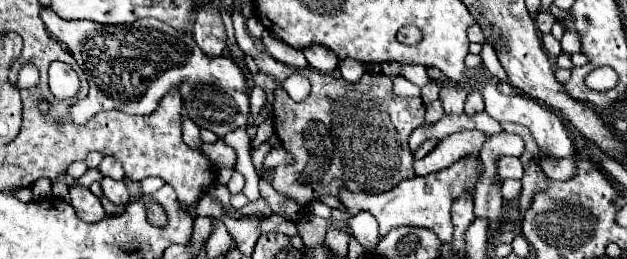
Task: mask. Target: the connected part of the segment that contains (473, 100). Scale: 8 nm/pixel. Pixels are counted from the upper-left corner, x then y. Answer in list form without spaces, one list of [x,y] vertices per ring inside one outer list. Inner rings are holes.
[[[469,93],[465,99],[465,113],[475,115],[483,111],[483,97],[479,93]]]

